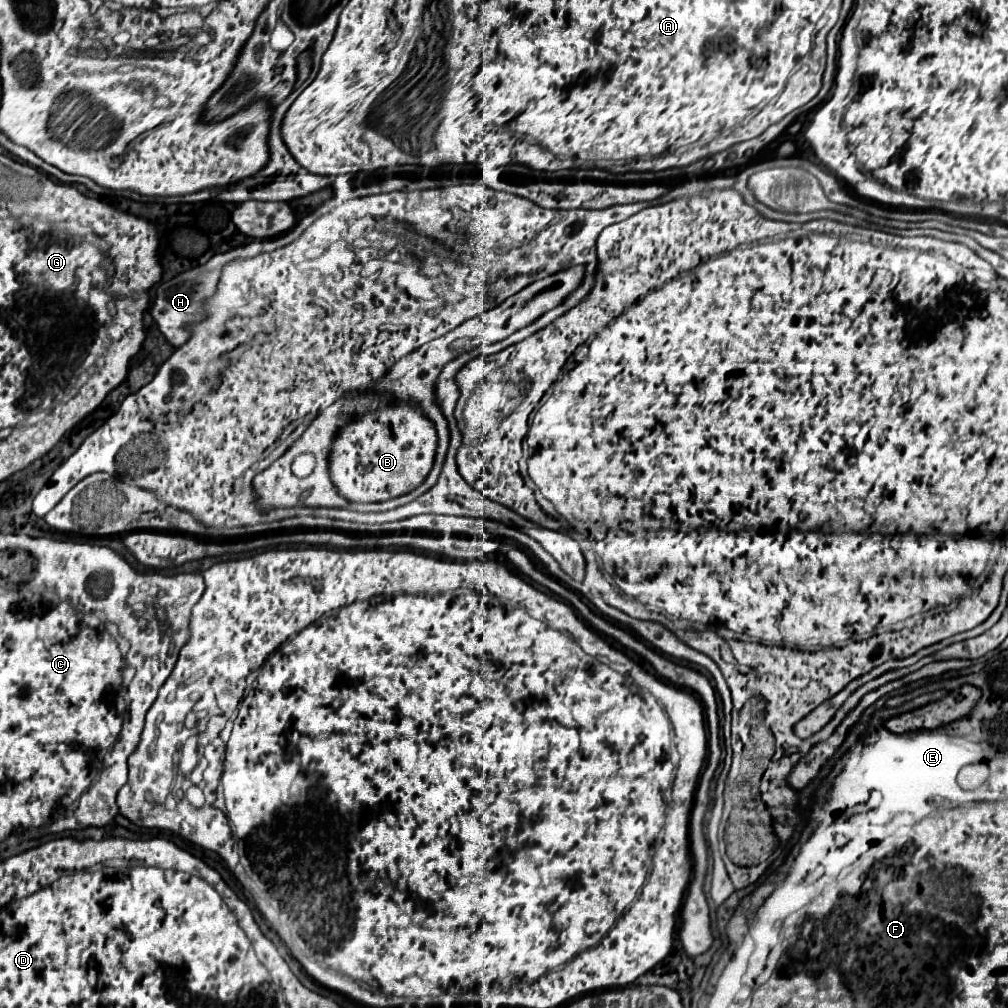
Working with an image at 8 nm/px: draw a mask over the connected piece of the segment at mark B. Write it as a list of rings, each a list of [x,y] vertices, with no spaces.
[[[387,405],[351,421],[339,431],[329,457],[333,483],[349,501],[375,503],[399,497],[415,489],[427,477],[433,465],[435,447],[437,437],[433,423],[423,417],[421,411],[403,405]]]

